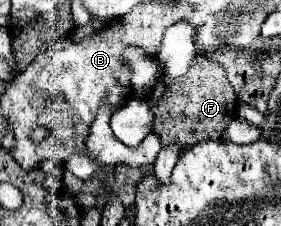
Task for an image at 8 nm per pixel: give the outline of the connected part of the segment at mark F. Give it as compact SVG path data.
M203 53L193 59L187 75L171 79L167 83L161 83L159 79L149 91L147 101L151 111L155 113L153 127L159 133L161 143L177 143L183 147L195 145L205 139L223 139L223 131L233 121L237 109L237 93L231 87L225 69Z

